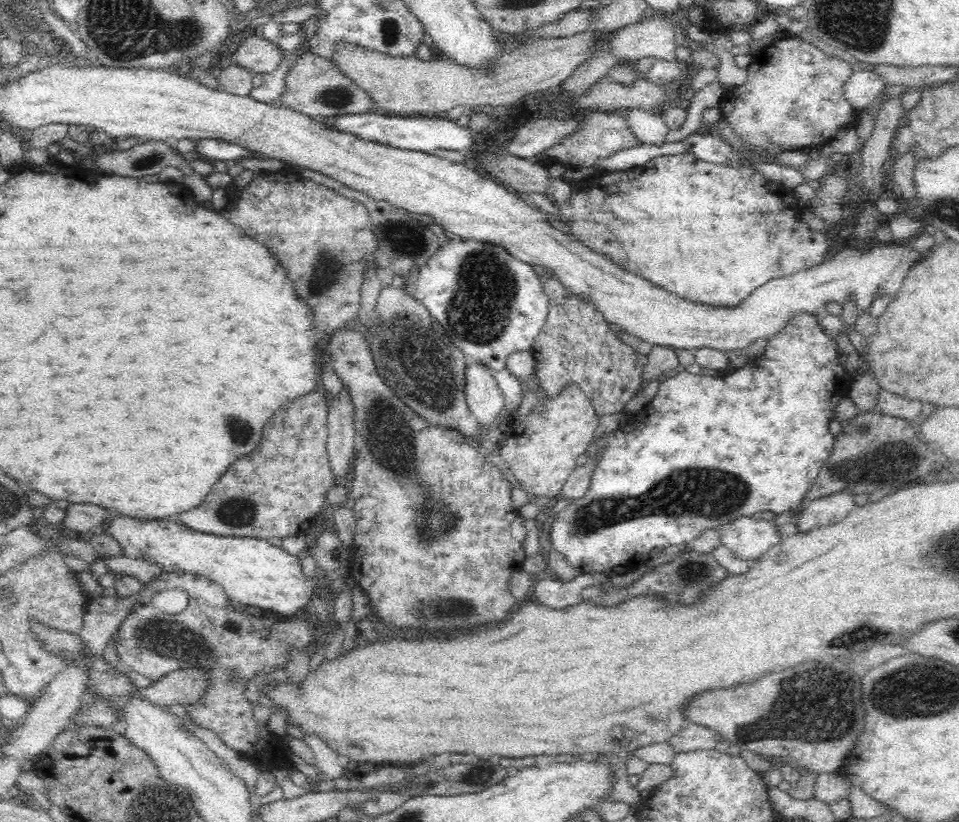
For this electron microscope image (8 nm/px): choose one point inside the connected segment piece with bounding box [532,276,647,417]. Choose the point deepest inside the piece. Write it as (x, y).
(577, 344)

